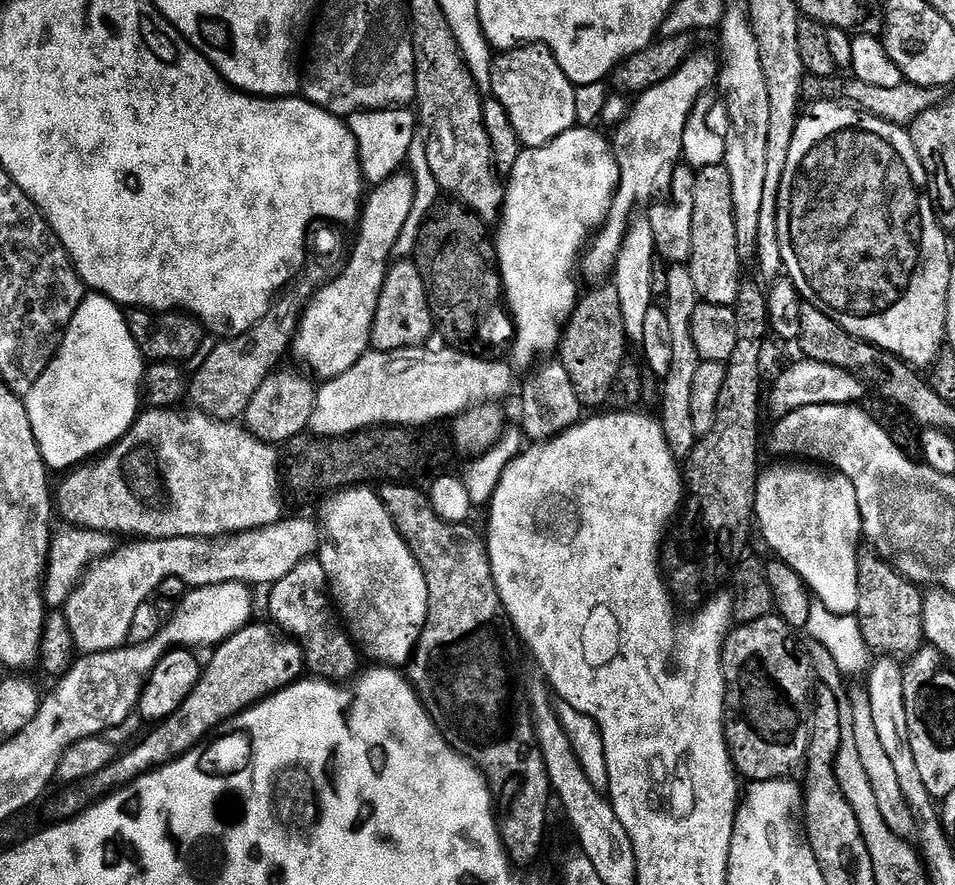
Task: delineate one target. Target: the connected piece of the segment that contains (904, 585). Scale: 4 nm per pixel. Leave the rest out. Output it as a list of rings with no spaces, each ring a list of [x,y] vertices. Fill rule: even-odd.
[[[862,542],[856,548],[859,566],[859,602],[856,612],[861,621],[862,634],[867,645],[874,650],[880,648],[894,652],[912,647],[915,649],[924,632],[923,593],[886,564],[876,549],[870,542]]]

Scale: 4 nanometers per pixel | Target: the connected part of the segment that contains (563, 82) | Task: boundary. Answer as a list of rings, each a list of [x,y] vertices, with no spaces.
[[[524,42],[512,46],[509,52],[501,56],[499,53],[492,62],[490,91],[504,107],[513,130],[528,146],[543,144],[557,132],[563,132],[577,123],[576,88],[577,85],[565,74],[562,66],[558,66],[554,54],[543,42]]]

